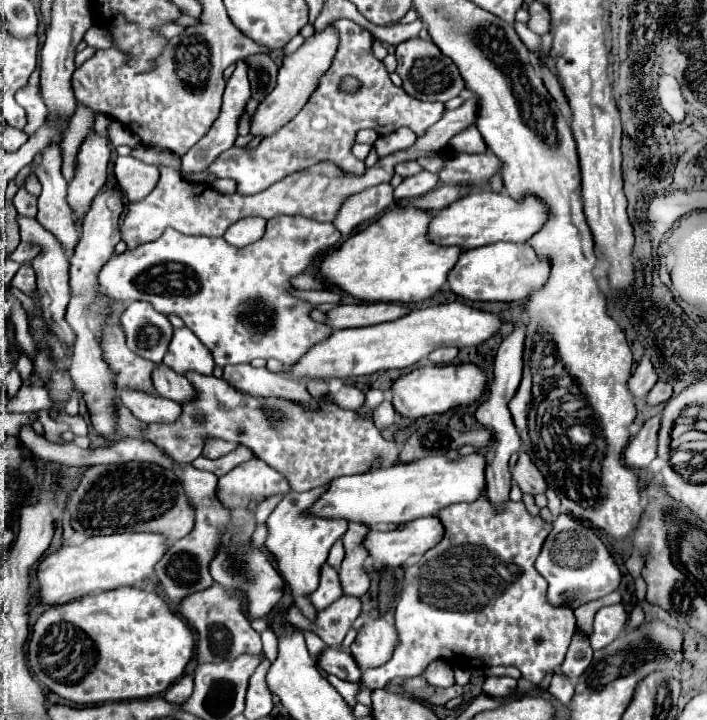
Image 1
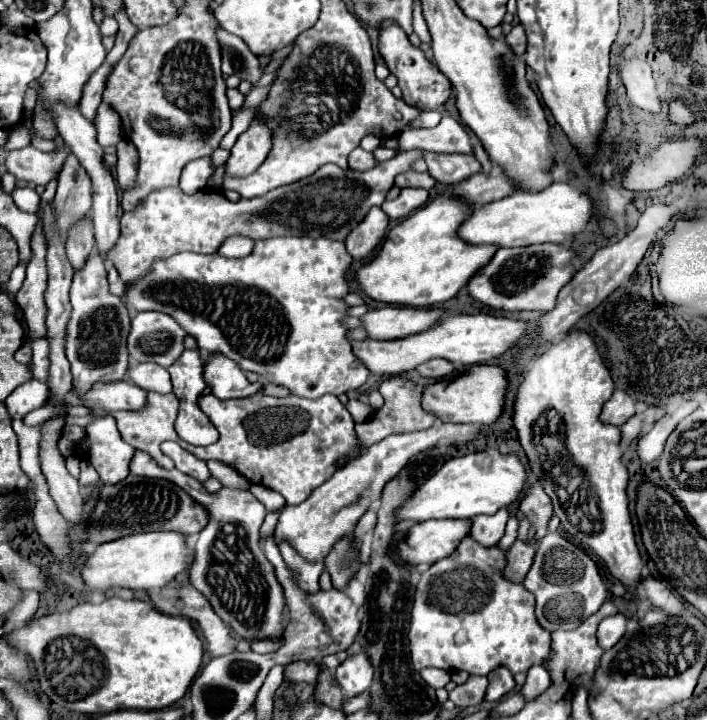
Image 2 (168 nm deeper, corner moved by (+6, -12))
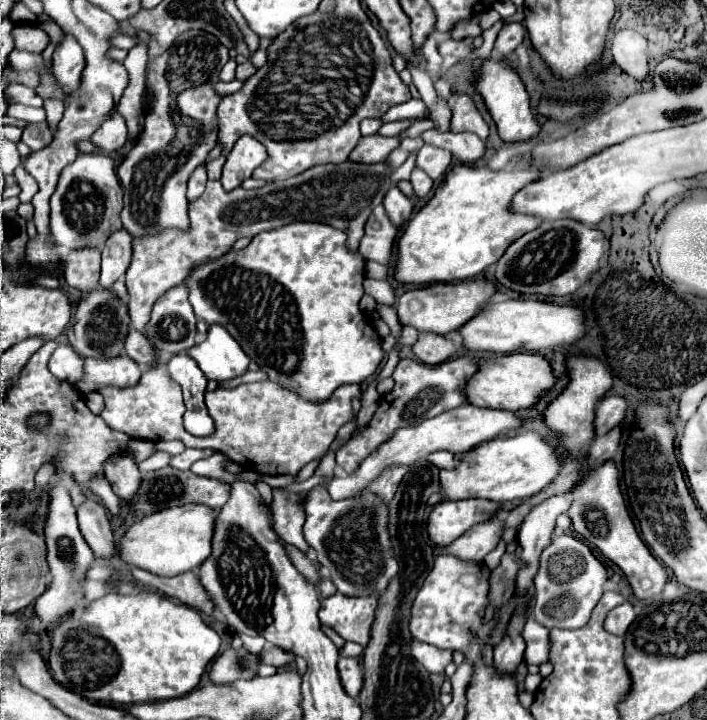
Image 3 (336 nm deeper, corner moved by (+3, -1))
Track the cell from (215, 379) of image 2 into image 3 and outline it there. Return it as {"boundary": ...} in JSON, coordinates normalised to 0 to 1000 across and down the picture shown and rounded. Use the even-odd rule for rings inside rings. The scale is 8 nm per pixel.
{"boundary":[[[298,451],[293,471],[281,479],[273,479],[262,490],[279,501],[281,513],[290,518],[293,526],[304,529],[338,524],[349,515],[355,501],[313,451]]]}

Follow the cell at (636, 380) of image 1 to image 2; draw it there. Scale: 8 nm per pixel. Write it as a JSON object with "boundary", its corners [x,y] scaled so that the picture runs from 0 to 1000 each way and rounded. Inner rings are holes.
{"boundary":[[[871,542],[851,567],[851,586],[880,592],[891,578],[897,578],[897,572],[900,572],[900,561],[891,553],[891,547]]]}

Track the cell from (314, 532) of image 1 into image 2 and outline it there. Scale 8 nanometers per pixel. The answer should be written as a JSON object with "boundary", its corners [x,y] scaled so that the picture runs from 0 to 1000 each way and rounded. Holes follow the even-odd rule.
{"boundary":[[[620,586],[617,592],[597,600],[557,603],[543,608],[540,614],[523,619],[518,631],[512,631],[504,639],[495,639],[484,653],[472,656],[472,661],[461,667],[455,675],[450,675],[427,700],[402,703],[396,708],[396,719],[388,736],[388,753],[390,756],[407,753],[436,781],[458,778],[467,761],[501,736],[509,717],[523,706],[523,700],[537,694],[543,672],[552,664],[557,664],[586,631],[617,619],[622,608],[634,608],[639,611],[639,617],[656,617],[673,606],[676,606],[676,594],[670,592]]]}

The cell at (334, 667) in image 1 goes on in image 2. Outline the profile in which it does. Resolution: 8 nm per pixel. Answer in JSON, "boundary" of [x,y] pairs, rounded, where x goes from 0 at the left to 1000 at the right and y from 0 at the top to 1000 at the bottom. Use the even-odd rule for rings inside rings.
{"boundary":[[[413,919],[405,925],[405,942],[416,947],[433,947],[433,950],[447,950],[450,939],[455,933],[455,925],[450,919]]]}

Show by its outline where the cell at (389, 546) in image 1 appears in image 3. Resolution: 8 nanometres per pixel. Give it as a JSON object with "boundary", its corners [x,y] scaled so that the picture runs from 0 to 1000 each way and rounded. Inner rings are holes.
{"boundary":[[[663,693],[663,696],[624,696],[610,710],[607,746],[618,757],[638,757],[669,729],[689,724],[706,710],[706,699]]]}

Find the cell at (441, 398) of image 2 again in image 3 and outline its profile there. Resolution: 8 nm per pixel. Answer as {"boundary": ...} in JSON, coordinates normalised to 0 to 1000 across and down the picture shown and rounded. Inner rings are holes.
{"boundary":[[[726,490],[726,493],[711,493],[703,499],[689,499],[680,507],[680,515],[663,526],[661,549],[663,549],[663,560],[678,565],[709,563],[709,565],[692,565],[692,568],[734,571],[734,568],[754,565],[765,554],[765,549],[771,549],[785,535],[785,529],[788,524],[768,493]]]}

